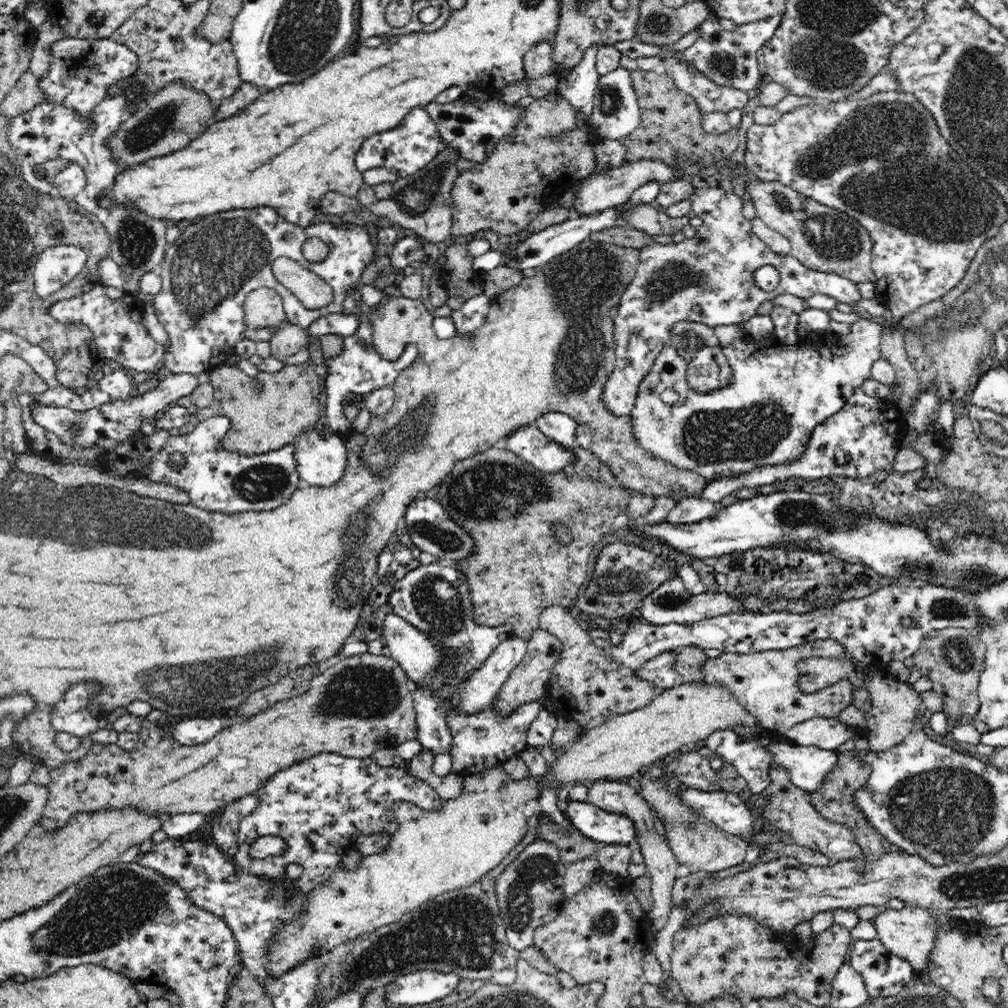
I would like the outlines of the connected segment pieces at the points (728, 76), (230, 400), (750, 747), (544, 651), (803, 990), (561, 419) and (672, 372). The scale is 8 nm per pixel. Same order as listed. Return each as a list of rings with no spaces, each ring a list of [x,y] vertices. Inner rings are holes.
[[[774,13],[762,20],[739,25],[736,30],[730,32],[718,23],[718,19],[710,17],[701,24],[700,35],[691,46],[679,52],[668,53],[664,58],[677,58],[679,62],[695,68],[718,86],[748,92],[756,88],[761,78],[756,58],[758,50],[768,39],[772,38],[781,20],[782,13]]]
[[[308,363],[285,366],[280,372],[258,372],[255,377],[250,377],[236,366],[221,366],[213,369],[206,377],[207,382],[213,387],[213,401],[204,408],[200,408],[191,415],[189,424],[181,428],[180,435],[190,434],[196,429],[199,421],[212,416],[226,416],[230,419],[231,428],[218,442],[218,450],[236,451],[238,454],[257,455],[282,448],[287,444],[294,444],[297,437],[308,430],[313,430],[320,420],[320,380]],[[254,384],[260,384],[256,390]]]
[[[732,729],[716,730],[702,741],[710,750],[720,754],[722,760],[734,765],[734,769],[747,783],[753,795],[760,794],[769,787],[772,775],[770,765],[776,763],[788,772],[792,784],[802,790],[805,795],[818,791],[827,781],[828,774],[837,763],[836,750],[824,750],[814,745],[798,745],[788,742],[772,732],[762,732],[755,739],[740,739]]]
[[[542,629],[536,630],[532,634],[532,638],[526,641],[527,652],[522,658],[522,662],[510,672],[510,676],[506,679],[506,682],[502,684],[498,694],[496,694],[492,707],[494,711],[505,717],[512,711],[515,711],[521,704],[527,702],[541,700],[545,696],[547,691],[547,682],[550,680],[550,674],[552,674],[552,668],[557,663],[557,660],[562,652],[562,641],[558,640],[558,637],[552,635],[552,633],[543,631]]]
[[[724,916],[706,920],[702,925],[680,928],[674,934],[674,950],[670,954],[670,976],[678,982],[682,994],[691,1004],[715,998],[778,998],[793,990],[800,998],[817,1007],[829,1006],[832,980],[846,960],[850,946],[850,931],[833,924],[821,933],[813,933],[809,942],[799,943],[790,934],[773,933],[750,916]]]
[[[550,412],[540,415],[535,420],[534,426],[542,430],[546,437],[558,442],[560,446],[569,448],[576,444],[578,423],[572,416],[563,412]]]
[[[775,306],[769,317],[775,328],[772,336],[763,340],[751,337],[739,338],[728,345],[719,343],[714,327],[697,322],[679,322],[674,324],[672,335],[674,341],[685,334],[696,335],[702,345],[693,345],[692,351],[697,353],[700,346],[722,347],[722,353],[733,366],[731,383],[727,387],[705,393],[694,391],[688,385],[687,362],[677,352],[675,343],[666,345],[654,362],[649,375],[641,380],[640,392],[637,394],[631,410],[632,436],[643,450],[650,451],[654,457],[665,460],[682,470],[696,471],[699,475],[712,481],[734,476],[744,476],[754,472],[756,468],[770,466],[790,466],[798,462],[806,452],[810,436],[818,424],[836,414],[848,402],[857,388],[861,388],[865,380],[872,379],[873,365],[883,359],[880,344],[884,326],[878,322],[860,319],[850,326],[850,333],[841,336],[837,333],[808,333],[800,337],[797,333],[798,320],[801,314],[788,308]],[[670,390],[676,392],[678,398],[672,402],[662,400],[662,394]]]

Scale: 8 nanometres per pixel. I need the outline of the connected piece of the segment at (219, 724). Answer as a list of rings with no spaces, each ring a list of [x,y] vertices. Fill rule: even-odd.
[[[196,717],[181,720],[171,735],[180,744],[192,746],[208,742],[226,726],[229,726],[229,723],[224,718]]]

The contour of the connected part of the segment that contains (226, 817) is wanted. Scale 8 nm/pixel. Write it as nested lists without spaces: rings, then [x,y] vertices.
[[[255,795],[240,797],[239,800],[224,806],[222,814],[214,818],[212,838],[223,855],[232,857],[238,851],[237,833],[239,832],[240,821],[243,817],[254,812],[258,804],[259,800]]]

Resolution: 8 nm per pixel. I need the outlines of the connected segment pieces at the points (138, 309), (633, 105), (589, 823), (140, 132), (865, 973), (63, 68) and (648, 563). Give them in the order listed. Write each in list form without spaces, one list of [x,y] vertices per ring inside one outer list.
[[[95,284],[95,287],[70,300],[60,300],[49,310],[51,318],[67,327],[86,327],[94,336],[100,357],[106,361],[114,360],[127,371],[138,373],[155,373],[162,364],[165,356],[165,347],[152,339],[146,326],[142,324],[144,303],[134,294],[123,289]]]
[[[619,66],[616,70],[599,76],[597,88],[594,94],[593,111],[590,114],[590,122],[602,139],[620,141],[631,132],[634,132],[640,124],[640,107],[638,96],[630,78],[630,71]]]
[[[566,802],[562,815],[583,836],[606,845],[628,845],[639,842],[639,830],[631,818],[607,812],[586,802]]]
[[[172,82],[156,95],[149,96],[138,111],[128,116],[122,126],[106,138],[105,146],[118,165],[134,166],[148,158],[176,152],[196,140],[209,127],[208,120],[214,116],[214,112],[216,104],[212,103],[212,99],[183,86],[182,82]]]
[[[878,938],[856,941],[849,964],[862,976],[869,996],[874,998],[898,994],[916,972],[907,960],[889,953]]]
[[[67,37],[51,44],[50,54],[52,55],[52,59],[50,66],[48,66],[48,74],[37,79],[40,90],[46,95],[45,102],[59,104],[60,106],[75,110],[79,114],[80,120],[90,118],[90,112],[98,106],[99,102],[108,97],[112,84],[121,79],[128,79],[132,74],[137,72],[137,68],[139,67],[137,53],[112,38],[73,39]]]
[[[612,539],[598,548],[594,576],[582,595],[576,598],[576,605],[586,616],[592,618],[620,618],[632,613],[640,606],[640,601],[672,574],[670,568],[660,557],[622,539]]]

